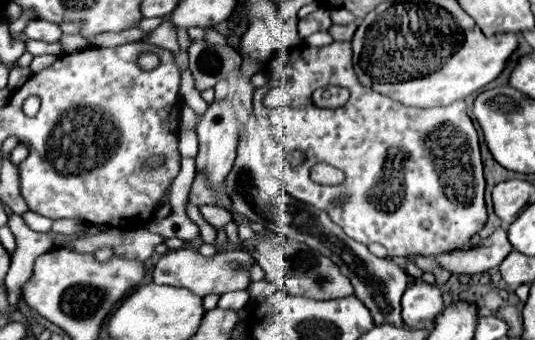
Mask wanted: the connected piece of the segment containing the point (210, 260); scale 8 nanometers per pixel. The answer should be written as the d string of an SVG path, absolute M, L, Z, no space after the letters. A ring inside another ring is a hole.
M178 249L178 251L168 251L166 255L160 257L160 261L154 267L152 279L158 285L174 285L174 287L186 287L198 297L206 297L210 293L224 295L228 291L236 289L246 289L250 283L248 277L248 267L254 263L252 255L248 251L226 251L226 253L216 253L214 257L202 257L200 253L192 249Z

